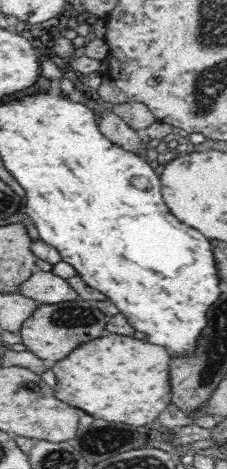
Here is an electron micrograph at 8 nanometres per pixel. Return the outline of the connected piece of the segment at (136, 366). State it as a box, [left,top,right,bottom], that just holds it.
[51,334,171,426]

